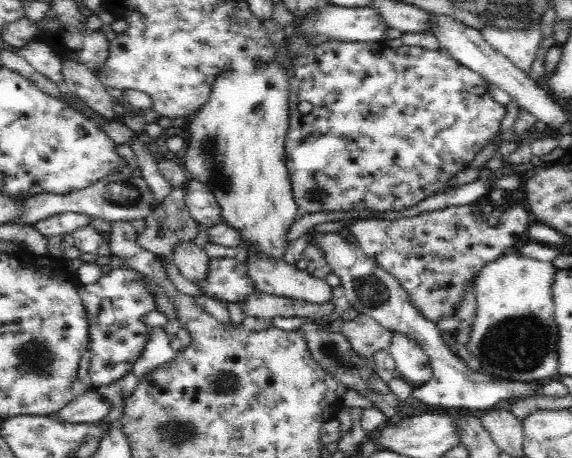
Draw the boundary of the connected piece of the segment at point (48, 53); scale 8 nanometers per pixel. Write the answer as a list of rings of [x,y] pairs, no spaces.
[[[32,41],[19,49],[24,57],[40,74],[59,86],[62,84],[62,58],[49,44]]]

